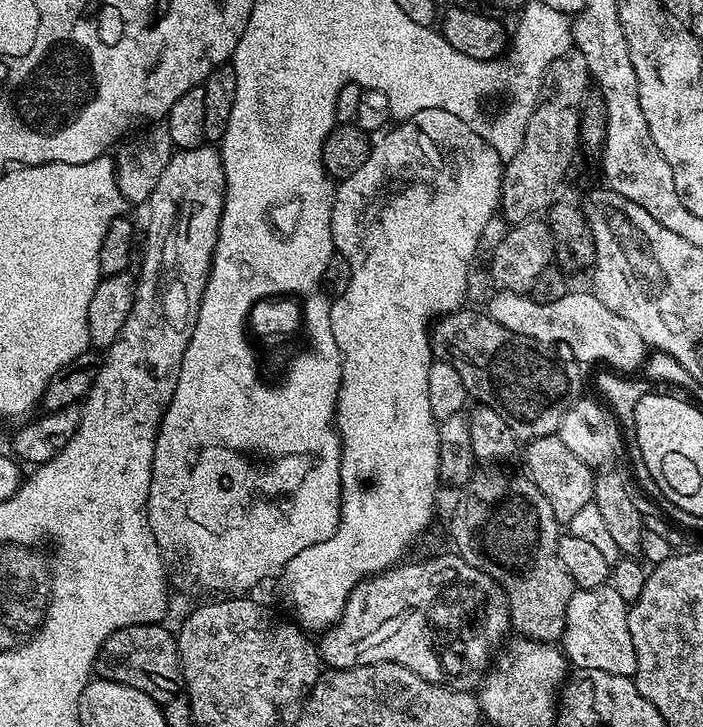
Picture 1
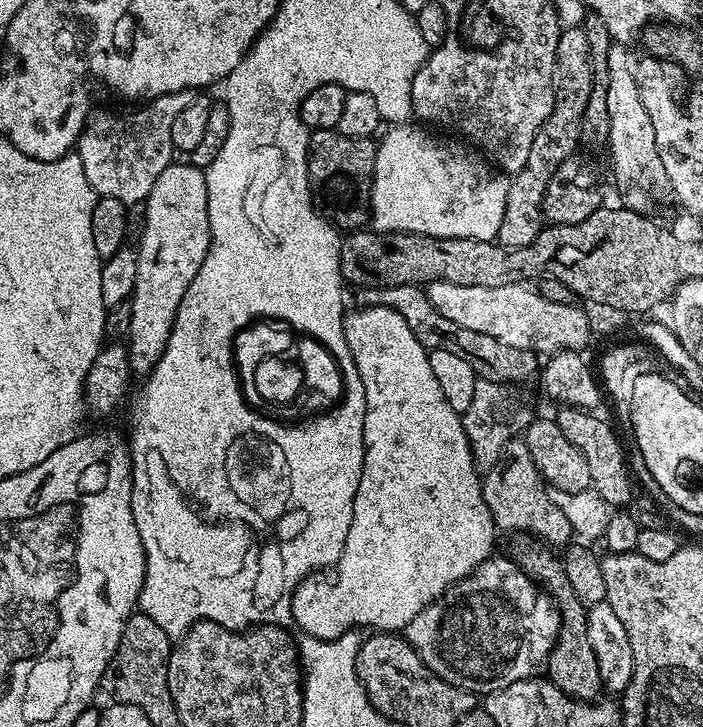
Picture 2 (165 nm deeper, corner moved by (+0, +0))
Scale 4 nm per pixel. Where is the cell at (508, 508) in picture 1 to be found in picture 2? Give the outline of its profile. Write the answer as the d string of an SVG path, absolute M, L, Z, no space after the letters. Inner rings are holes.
M527 534L513 540L516 541L512 544L512 552L510 551L511 559L515 560L516 565L555 600L556 607L560 610L560 633L546 661L547 679L552 680L554 686L558 686L576 700L601 699L604 688L602 674L598 674L598 658L594 658L594 646L590 646L590 634L586 634L588 608L582 602L578 602L574 590L570 590L570 578L566 578L564 573L563 559L554 554L553 549L543 540Z

